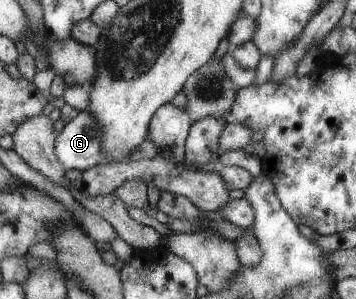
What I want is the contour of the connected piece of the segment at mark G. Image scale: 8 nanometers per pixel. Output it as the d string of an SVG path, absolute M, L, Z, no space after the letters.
M78 111L55 136L54 150L59 163L66 169L86 170L101 162L99 124L88 111Z

